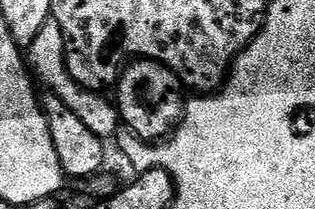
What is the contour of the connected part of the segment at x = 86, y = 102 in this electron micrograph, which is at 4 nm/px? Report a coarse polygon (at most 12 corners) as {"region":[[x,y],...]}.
{"region":[[62,26],[32,34],[26,60],[39,83],[97,138],[114,135],[111,99],[70,78]]}

